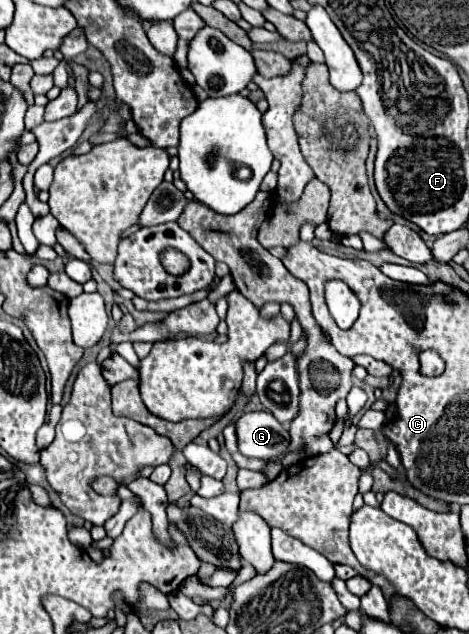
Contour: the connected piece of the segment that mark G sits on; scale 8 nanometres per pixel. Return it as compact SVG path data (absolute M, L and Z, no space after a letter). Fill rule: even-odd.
M269 411L243 413L235 421L235 431L239 451L245 457L273 459L289 447L289 431Z

